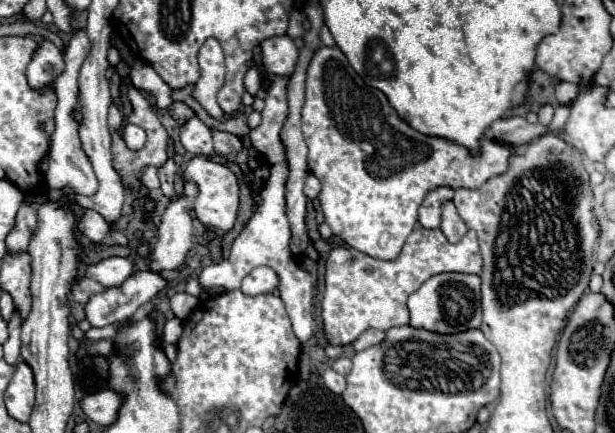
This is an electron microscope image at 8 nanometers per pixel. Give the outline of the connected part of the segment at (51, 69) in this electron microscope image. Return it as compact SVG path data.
M45 40L39 44L39 50L33 62L27 66L27 80L33 88L41 88L53 82L63 72L63 68L65 68L63 54L53 42Z

